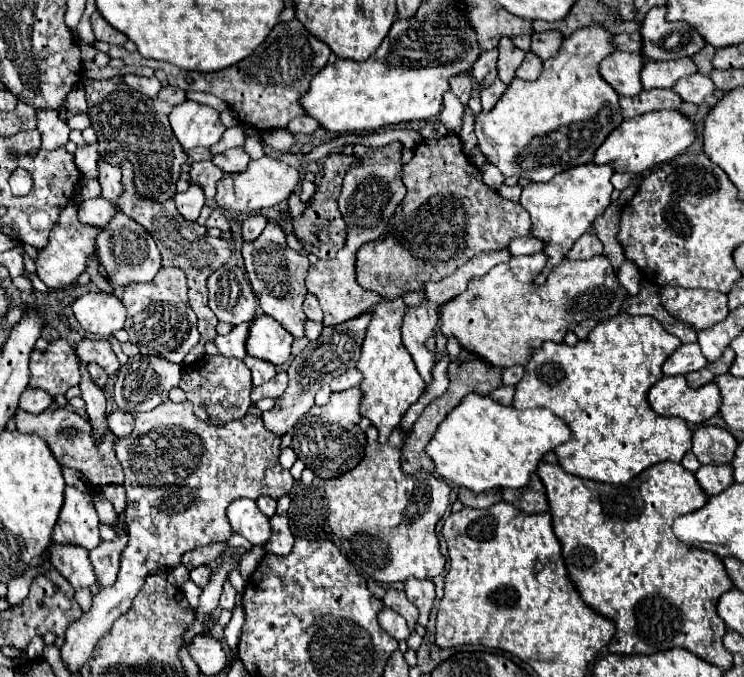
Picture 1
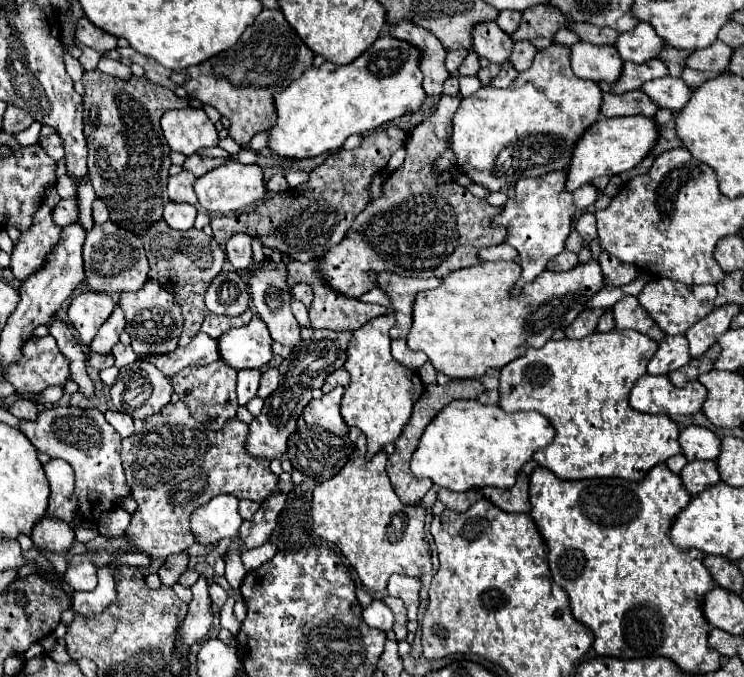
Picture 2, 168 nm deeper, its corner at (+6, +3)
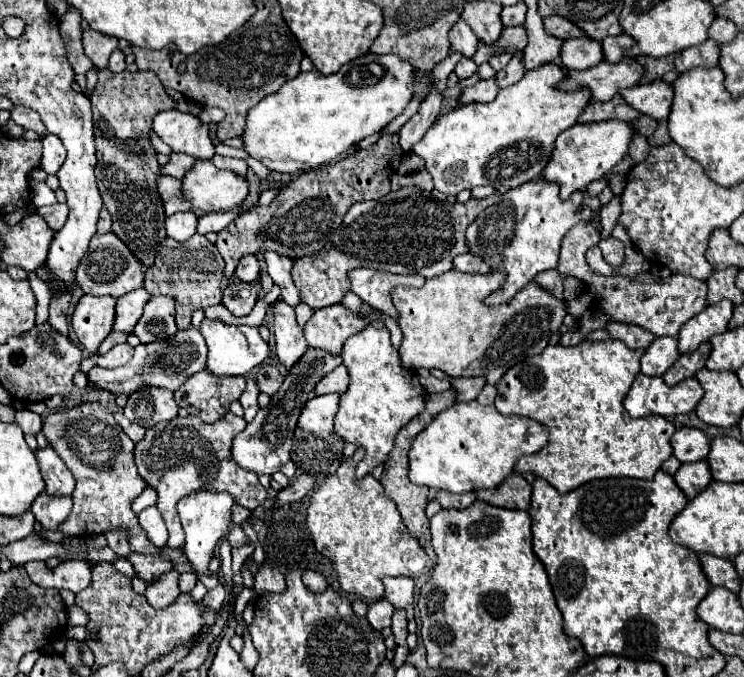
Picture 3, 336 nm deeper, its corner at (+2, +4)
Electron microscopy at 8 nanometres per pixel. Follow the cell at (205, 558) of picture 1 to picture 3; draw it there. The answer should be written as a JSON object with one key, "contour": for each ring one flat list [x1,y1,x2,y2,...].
{"contour":[[171,570,171,572,165,572,163,576,159,576,159,580,153,582,153,584,149,584,149,588,145,590,147,602,153,608,165,608,165,606,169,606,181,594,181,590,177,586,177,578,179,578,177,570]]}

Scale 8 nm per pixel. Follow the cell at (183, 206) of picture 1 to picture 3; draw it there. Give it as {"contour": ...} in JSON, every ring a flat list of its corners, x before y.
{"contour":[[179,212,179,214,169,216,165,220,165,228,167,228,167,236,183,242,191,234,195,234,195,230,197,230,197,216,193,212]]}

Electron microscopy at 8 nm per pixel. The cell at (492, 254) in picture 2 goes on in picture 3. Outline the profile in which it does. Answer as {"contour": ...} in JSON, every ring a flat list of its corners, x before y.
{"contour":[[469,252,457,256,453,260,453,268,461,270,461,272,479,272,479,274,491,272,491,268,487,268,485,260,479,260,479,256,469,256]]}

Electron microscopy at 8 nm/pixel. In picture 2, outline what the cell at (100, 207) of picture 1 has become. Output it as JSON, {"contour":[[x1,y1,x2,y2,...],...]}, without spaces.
{"contour":[[73,199,59,201,59,203,57,203,57,207,53,209,51,217,53,217,55,225,59,225,59,227,69,225,69,223,71,223,71,221,75,221,75,217,77,217,77,205,75,205,75,201,73,201]]}

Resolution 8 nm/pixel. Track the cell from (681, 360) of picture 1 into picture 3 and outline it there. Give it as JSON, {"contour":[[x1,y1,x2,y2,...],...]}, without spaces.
{"contour":[[655,338,641,358,641,372,647,376,663,376,671,368,671,364,675,364,679,354,681,352,677,346,677,338]]}

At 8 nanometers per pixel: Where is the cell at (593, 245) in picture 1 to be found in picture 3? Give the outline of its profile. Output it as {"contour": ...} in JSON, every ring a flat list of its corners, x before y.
{"contour":[[557,268,547,270,547,272,539,272,539,276,535,276,535,282,543,284,543,288,553,292,557,298,563,298,563,276]]}

